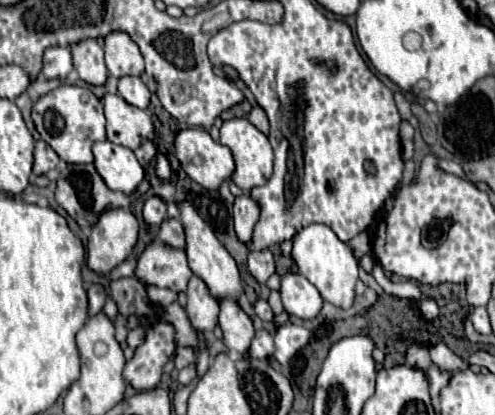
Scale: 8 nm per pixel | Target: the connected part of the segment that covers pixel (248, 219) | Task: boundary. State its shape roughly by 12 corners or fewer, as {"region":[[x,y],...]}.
{"region":[[249,193],[235,197],[235,231],[247,245],[261,207]]}

